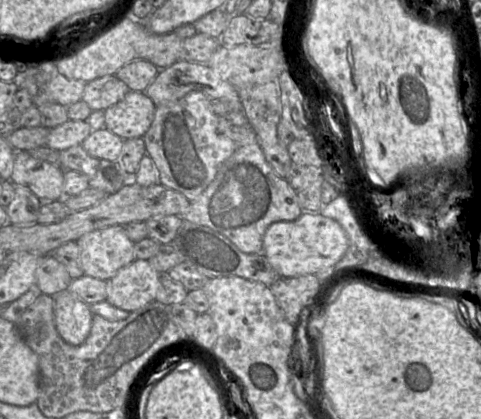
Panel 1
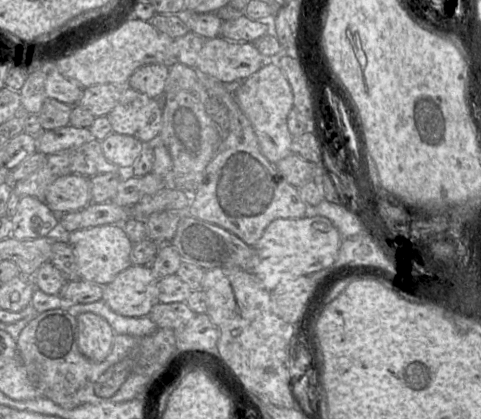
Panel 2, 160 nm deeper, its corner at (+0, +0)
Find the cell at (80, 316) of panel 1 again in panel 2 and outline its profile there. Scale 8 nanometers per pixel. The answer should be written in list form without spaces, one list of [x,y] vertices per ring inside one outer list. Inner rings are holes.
[[[93,312],[80,313],[76,318],[80,351],[92,361],[105,360],[113,345],[113,328],[106,319]]]

